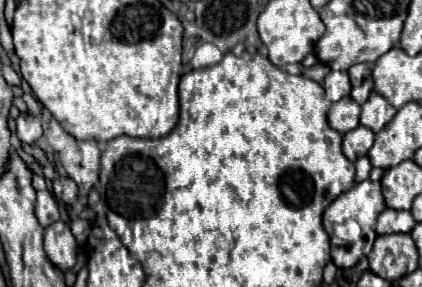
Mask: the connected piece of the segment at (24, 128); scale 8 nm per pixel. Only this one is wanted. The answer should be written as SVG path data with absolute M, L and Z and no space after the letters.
M21 113L17 117L17 135L23 143L29 143L29 145L35 143L43 135L41 121L31 113Z

